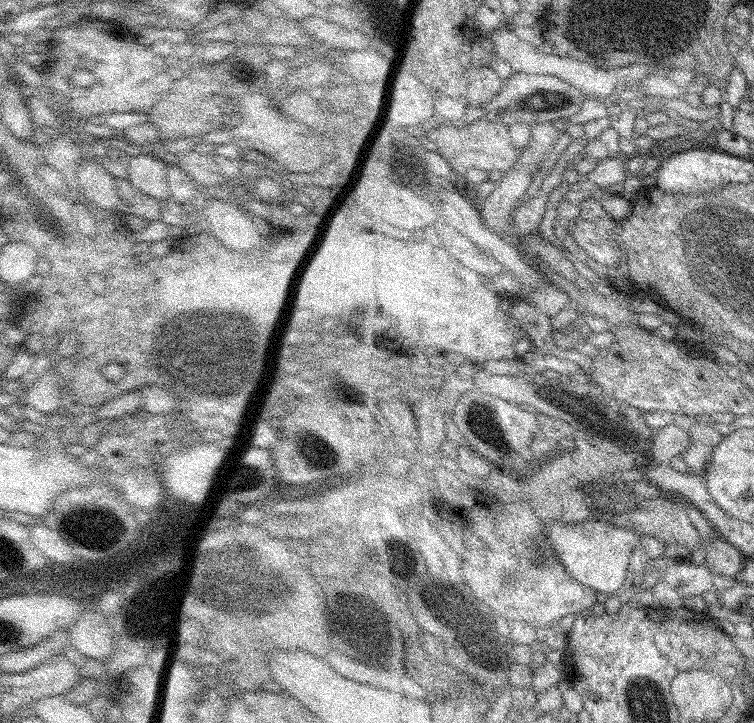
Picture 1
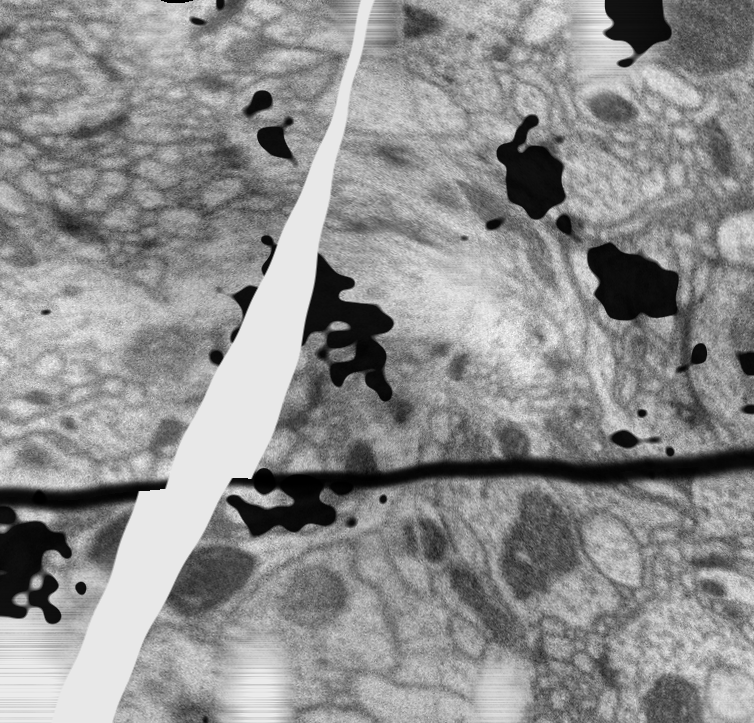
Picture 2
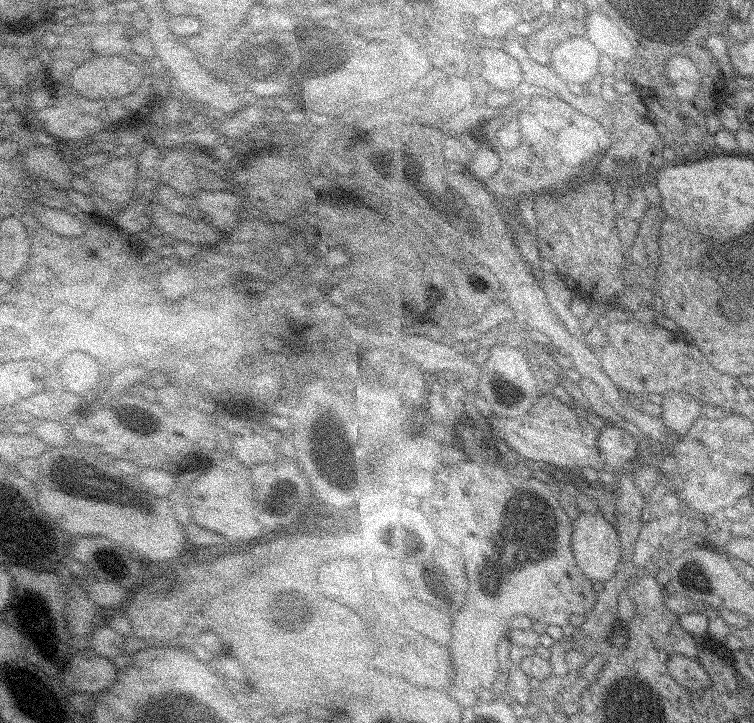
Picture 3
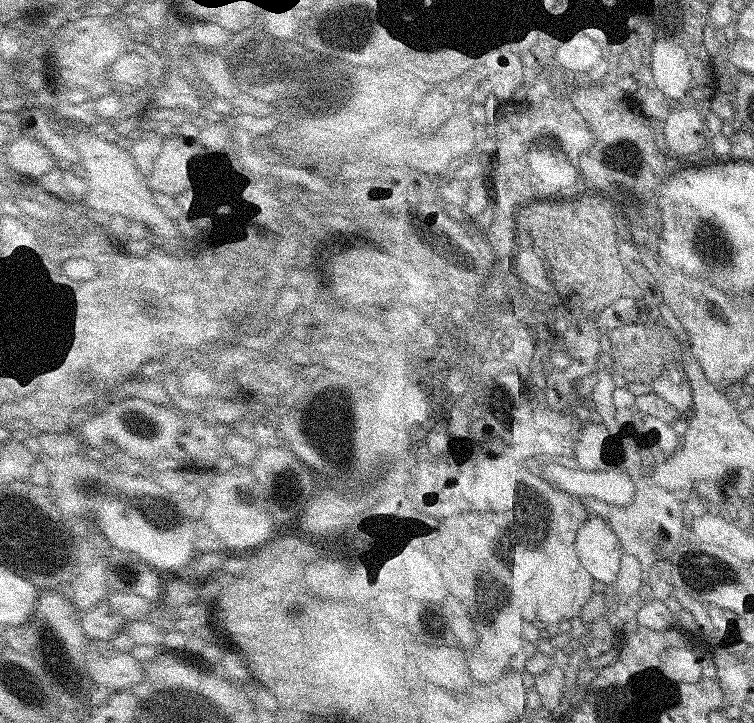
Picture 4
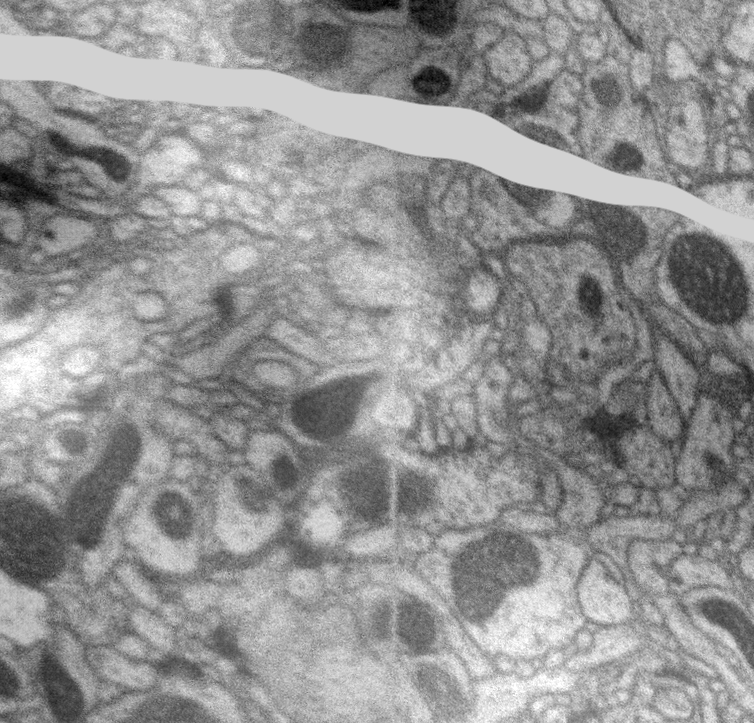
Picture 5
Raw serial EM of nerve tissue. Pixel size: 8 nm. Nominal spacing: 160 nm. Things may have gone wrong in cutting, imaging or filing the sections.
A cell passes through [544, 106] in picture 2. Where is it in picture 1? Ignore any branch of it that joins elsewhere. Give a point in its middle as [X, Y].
[484, 84]

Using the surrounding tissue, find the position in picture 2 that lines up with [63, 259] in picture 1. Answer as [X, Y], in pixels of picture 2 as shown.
[15, 270]

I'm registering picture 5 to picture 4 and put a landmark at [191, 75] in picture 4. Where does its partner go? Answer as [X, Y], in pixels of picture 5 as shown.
[193, 36]

